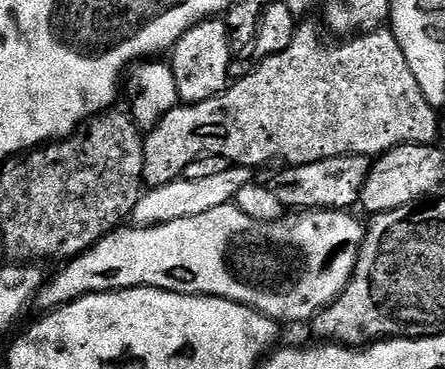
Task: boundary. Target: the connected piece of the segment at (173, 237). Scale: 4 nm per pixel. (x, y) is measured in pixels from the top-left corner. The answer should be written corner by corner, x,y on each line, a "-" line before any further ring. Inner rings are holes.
234,203
213,207
213,211
204,211
201,215
193,215
190,219
173,219
173,223
161,223
160,225
144,225
142,227
120,227
113,233
102,237
93,248
87,249
80,257
72,257
62,266
63,270
55,278
48,280
37,294
37,305
43,311
60,309
62,305
67,305
71,301
76,301
82,297
87,297
90,293
113,293
117,289
160,289
170,293
180,293
181,295
197,295
198,297
220,297
229,299
233,303
241,303
250,309
256,309
261,315
271,317
277,322
304,321
310,322
325,307
333,304
337,298
343,294
345,287
351,282
351,276
357,265
359,252
363,246
363,234
365,232
364,222
351,217
350,212
336,211
333,209
317,209
314,211
291,211
278,221
258,221
245,211
241,211

